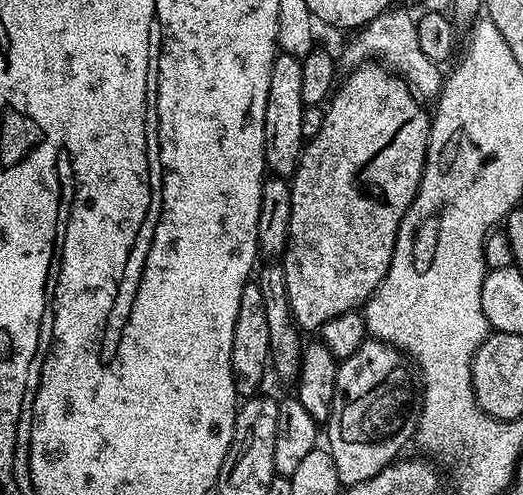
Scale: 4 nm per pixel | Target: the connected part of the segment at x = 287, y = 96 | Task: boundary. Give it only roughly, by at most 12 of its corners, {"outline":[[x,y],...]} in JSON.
{"outline":[[278,52],[265,163],[292,178],[303,148],[302,58]]}

